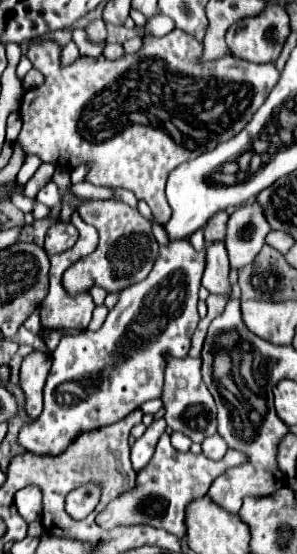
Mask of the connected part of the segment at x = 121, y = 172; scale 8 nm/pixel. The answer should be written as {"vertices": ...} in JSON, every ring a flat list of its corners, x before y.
{"vertices":[[175,29,165,37,145,37,145,45,137,55,125,55,117,61,105,57,79,57,69,67,59,63,59,49,51,45,55,45,55,41,31,45,27,51,33,67,43,73,45,83,37,89,25,91,21,99,19,113,23,129,17,143,23,153,35,153,43,159,43,163,67,169,87,163,89,171,85,181,97,187,133,191,137,199,151,207,161,225,165,225,171,217,171,209,165,199,165,181,171,169,207,153,209,149,215,149,221,141,239,133,279,81,279,71,273,63,257,65,237,61,231,53,227,53,221,61,197,65,195,59,201,57,201,43,193,41,193,37,181,29]]}

